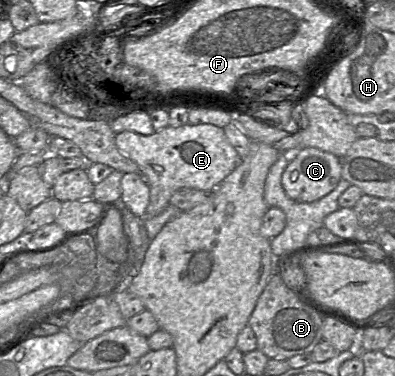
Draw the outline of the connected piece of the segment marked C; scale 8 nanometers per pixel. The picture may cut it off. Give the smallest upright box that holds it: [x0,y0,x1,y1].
[281,148,341,202]

